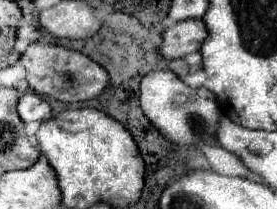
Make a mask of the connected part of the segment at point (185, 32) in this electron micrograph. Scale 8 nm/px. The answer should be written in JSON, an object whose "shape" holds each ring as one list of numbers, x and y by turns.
{"shape":[[199,18,183,20,183,22,169,26,163,32,163,44,159,52,167,60,183,58,191,52,197,52,205,38,207,38,207,30]]}

